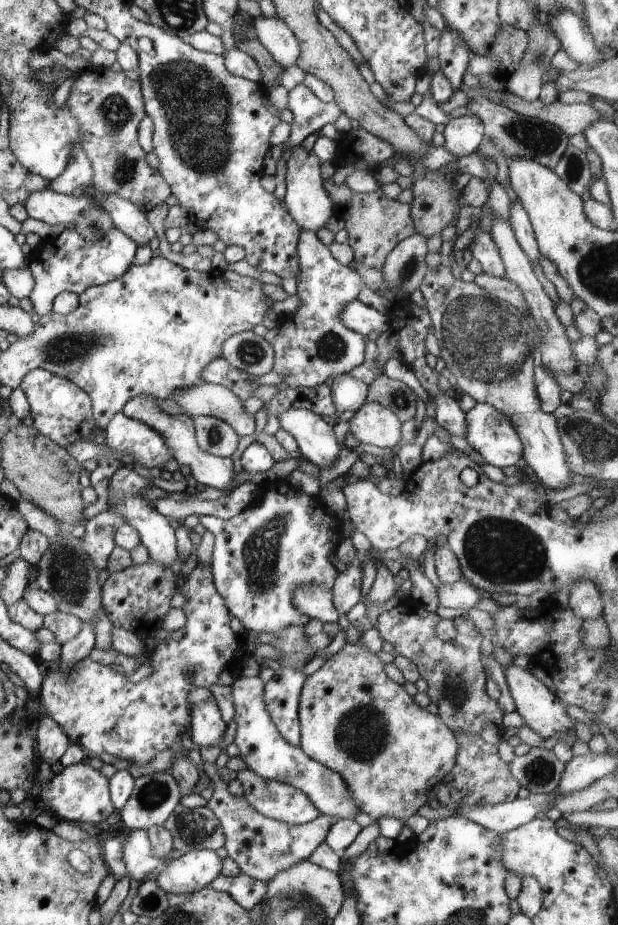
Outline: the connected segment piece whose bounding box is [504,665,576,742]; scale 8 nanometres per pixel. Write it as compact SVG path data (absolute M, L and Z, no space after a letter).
M516 665L506 668L505 677L508 690L515 702L515 711L524 718L527 727L540 734L543 739L556 738L557 742L565 738L571 731L575 734L574 724L576 720L571 718L566 711L566 705L556 696L555 692L534 677L529 671L529 667L523 669Z

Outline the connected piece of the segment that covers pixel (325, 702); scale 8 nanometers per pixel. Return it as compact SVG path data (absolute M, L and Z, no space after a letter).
M356 633L360 638L357 644L346 643L338 653L327 658L324 665L310 675L302 687L299 696L299 723L301 726L301 741L299 747L316 762L327 766L329 769L335 770L346 781L350 794L356 803L356 806L362 812L366 812L372 819L378 819L382 816L398 818L403 822L408 818L417 814L418 810L429 802L431 792L435 786L442 781L445 774L450 773L455 765L455 758L458 752L458 745L452 730L448 728L438 715L433 715L426 708L420 707L411 694L406 689L392 681L386 673L384 673L384 663L370 652L367 646L361 641L361 633Z

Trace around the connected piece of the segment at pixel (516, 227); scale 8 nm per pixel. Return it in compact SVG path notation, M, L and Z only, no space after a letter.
M519 199L511 202L511 213L507 220L514 231L518 244L525 250L532 263L540 258L540 251L534 236L533 226L528 213L524 210Z

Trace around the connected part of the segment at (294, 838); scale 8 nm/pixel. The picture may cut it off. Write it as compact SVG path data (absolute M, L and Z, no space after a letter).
M206 764L205 774L214 786L207 807L212 809L222 827L225 836L223 847L226 848L227 856L238 864L242 873L256 880L269 883L280 871L308 859L320 843L325 841L330 824L336 822L331 816L322 814L318 815L316 820L301 825L268 818L255 811L244 797L234 796L228 791L228 782L220 779L217 766L218 764Z

